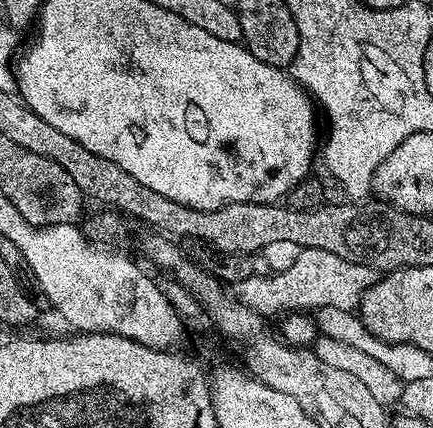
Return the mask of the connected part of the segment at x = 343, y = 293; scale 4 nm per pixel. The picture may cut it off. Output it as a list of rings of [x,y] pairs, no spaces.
[[[302,247],[297,260],[285,271],[253,274],[236,285],[234,297],[253,312],[270,316],[284,312],[314,312],[321,308],[341,308],[354,311],[366,290],[377,281],[377,271],[365,264],[353,264],[333,256],[333,252],[321,252],[321,248]]]

